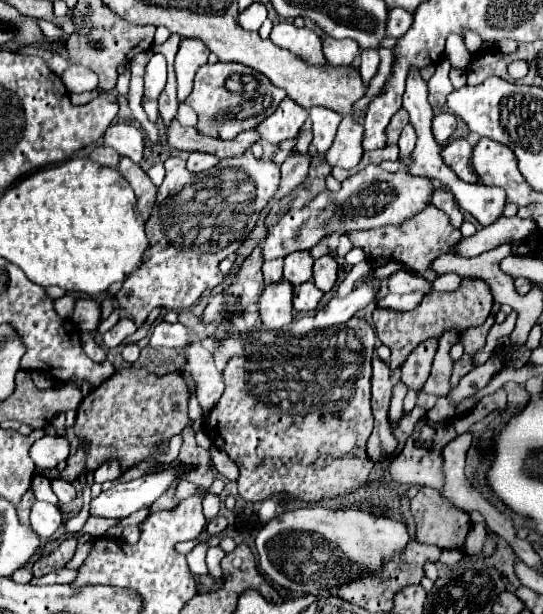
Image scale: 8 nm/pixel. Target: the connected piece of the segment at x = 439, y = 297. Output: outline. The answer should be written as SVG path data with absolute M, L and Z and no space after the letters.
M463 278L459 288L453 292L429 292L423 302L411 312L395 312L395 310L381 310L375 308L373 324L377 324L377 338L389 346L391 362L389 366L395 370L405 362L411 350L427 338L441 338L441 334L449 328L463 332L471 326L481 326L493 308L493 296L489 284L479 278Z

